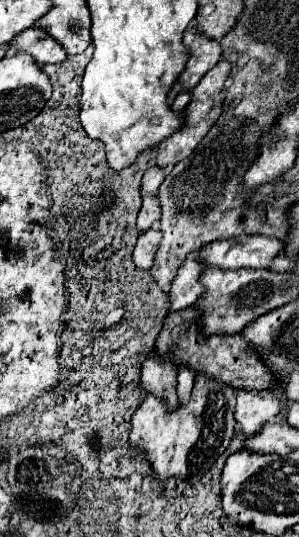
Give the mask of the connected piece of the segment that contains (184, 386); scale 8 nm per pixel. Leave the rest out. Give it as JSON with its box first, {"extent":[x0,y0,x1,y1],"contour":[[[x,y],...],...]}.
{"extent":[177,366,195,404],"contour":[[[181,366],[179,368],[179,386],[177,386],[177,396],[179,396],[181,404],[187,404],[187,396],[191,394],[193,380],[195,380],[195,372],[187,366]]]}

